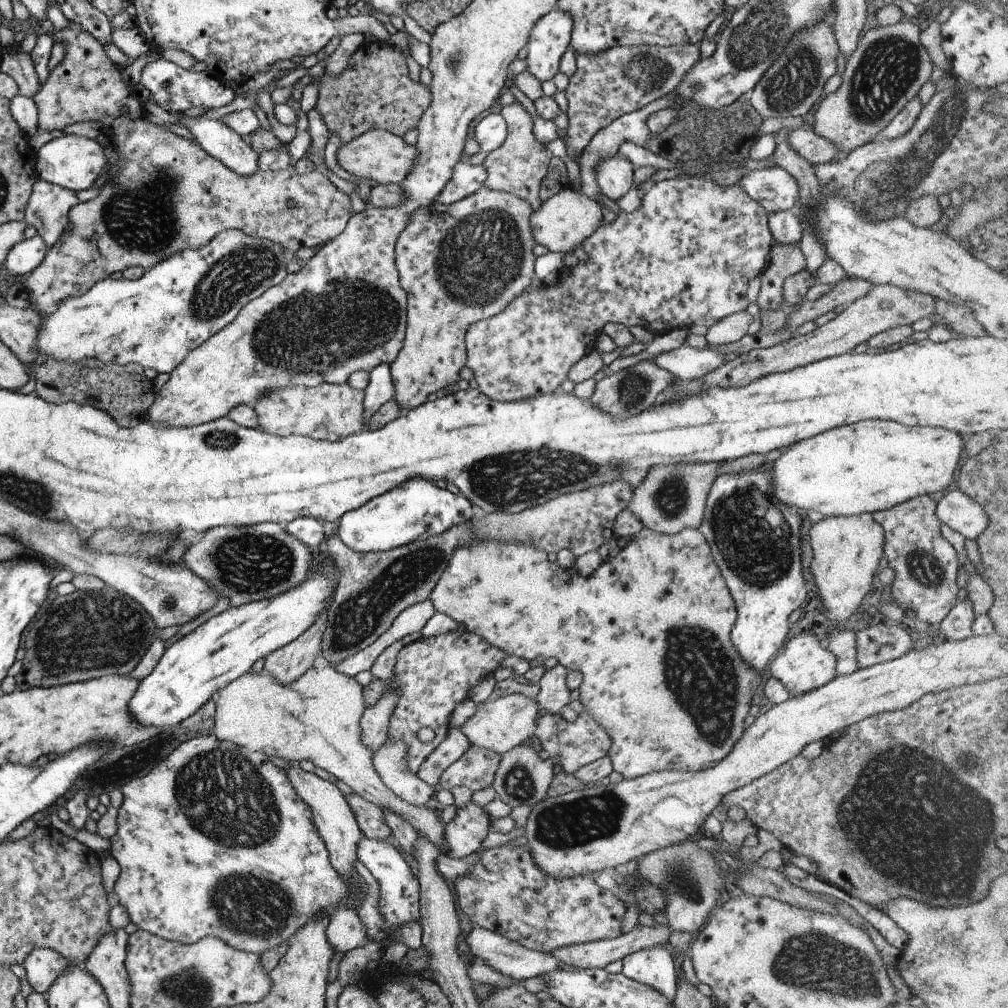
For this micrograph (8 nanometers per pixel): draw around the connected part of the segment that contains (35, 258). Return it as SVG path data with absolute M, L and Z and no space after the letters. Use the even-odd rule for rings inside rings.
M39 235L23 239L11 247L2 268L11 276L23 276L41 264L46 252L47 246Z

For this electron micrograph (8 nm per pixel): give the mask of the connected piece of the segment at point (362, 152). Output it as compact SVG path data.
M371 129L349 142L342 143L335 153L337 164L351 176L371 178L379 184L402 183L416 162L418 150L415 145L406 144L403 137L388 130Z

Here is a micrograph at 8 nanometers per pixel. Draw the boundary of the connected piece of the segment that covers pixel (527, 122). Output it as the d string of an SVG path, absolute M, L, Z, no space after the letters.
M516 101L502 106L499 114L505 119L507 136L501 146L485 156L482 165L486 168L486 179L482 186L522 198L530 204L532 212L535 212L537 206L541 204L537 191L547 172L550 155L544 144L535 138L532 131L532 118L526 108Z

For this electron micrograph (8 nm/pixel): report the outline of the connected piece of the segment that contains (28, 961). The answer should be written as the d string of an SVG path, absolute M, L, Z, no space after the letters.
M34 948L23 960L21 966L26 972L26 980L33 991L43 994L67 969L66 958L54 950Z

